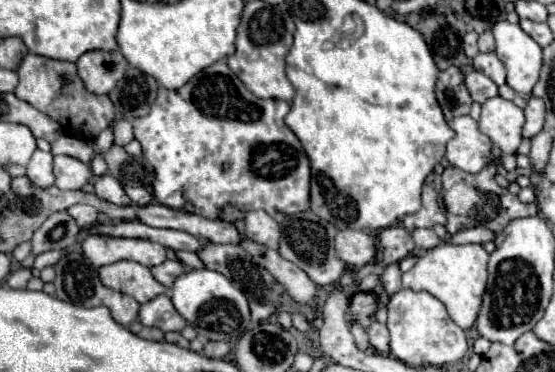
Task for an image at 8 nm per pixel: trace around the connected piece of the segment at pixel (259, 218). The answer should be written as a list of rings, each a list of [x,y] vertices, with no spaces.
[[[225,207],[223,211],[223,219],[225,221],[235,221],[235,219],[245,219],[245,237],[259,243],[259,245],[265,245],[265,247],[271,247],[273,251],[279,251],[279,239],[281,239],[281,231],[279,231],[279,225],[273,217],[269,217],[265,211],[251,211],[251,213],[241,213],[233,207]]]

